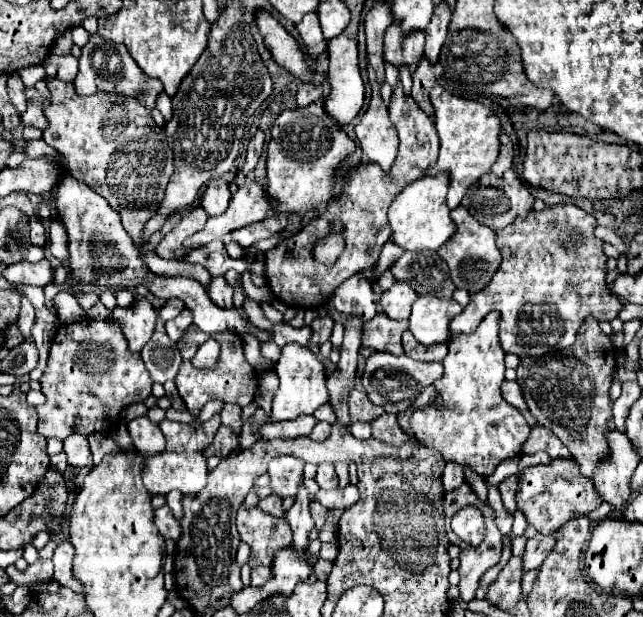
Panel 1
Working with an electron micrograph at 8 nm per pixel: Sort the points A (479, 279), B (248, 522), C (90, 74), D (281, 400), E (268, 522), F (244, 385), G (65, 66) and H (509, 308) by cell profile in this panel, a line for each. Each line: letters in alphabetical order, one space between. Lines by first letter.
A
B E
C
D
F
G
H

